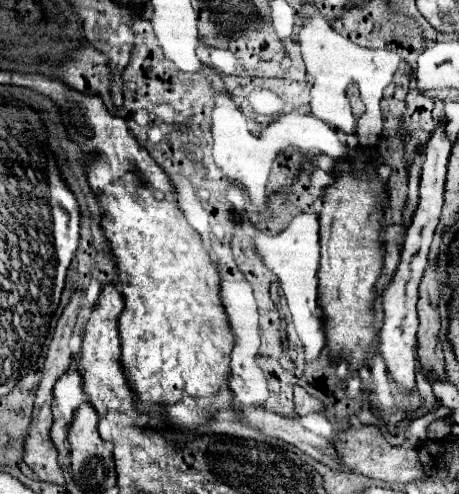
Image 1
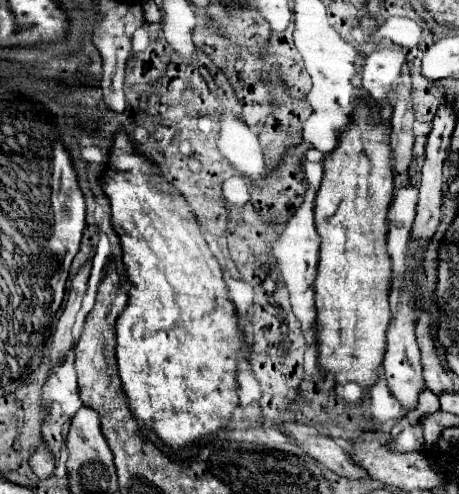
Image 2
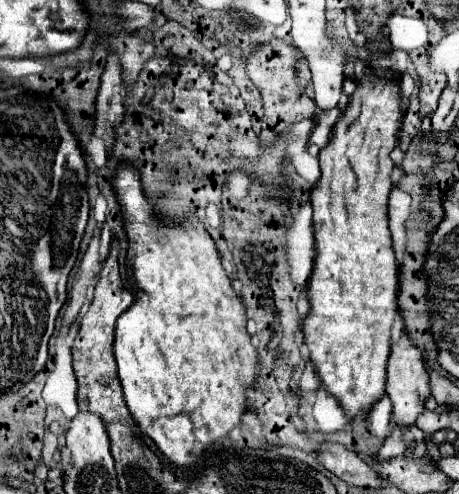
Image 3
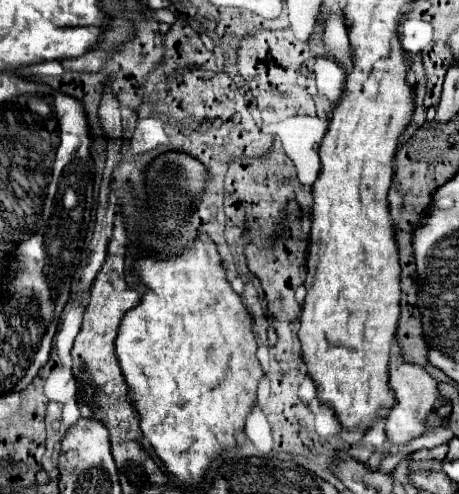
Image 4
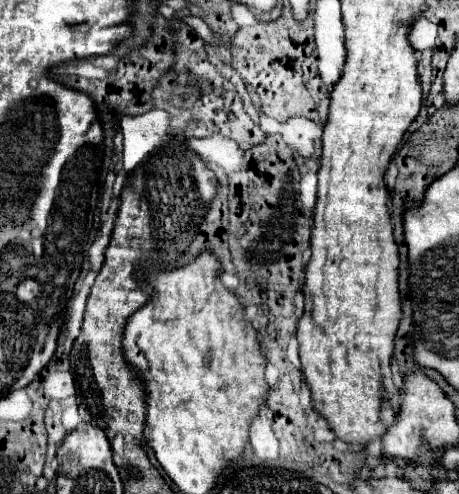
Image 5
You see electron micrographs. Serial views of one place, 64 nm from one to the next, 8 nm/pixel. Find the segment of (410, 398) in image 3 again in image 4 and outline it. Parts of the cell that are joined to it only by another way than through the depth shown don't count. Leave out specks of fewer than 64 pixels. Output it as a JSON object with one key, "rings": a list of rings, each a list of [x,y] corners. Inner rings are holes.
{"rings":[[[400,352],[390,360],[388,374],[390,374],[390,382],[388,384],[390,384],[390,390],[394,392],[394,398],[396,398],[394,406],[396,408],[392,406],[392,410],[388,414],[386,434],[388,434],[390,442],[394,442],[396,446],[400,446],[400,444],[406,444],[412,438],[422,436],[426,432],[424,418],[426,418],[426,414],[434,412],[434,404],[440,398],[438,396],[438,382],[422,366],[406,362]]]}

